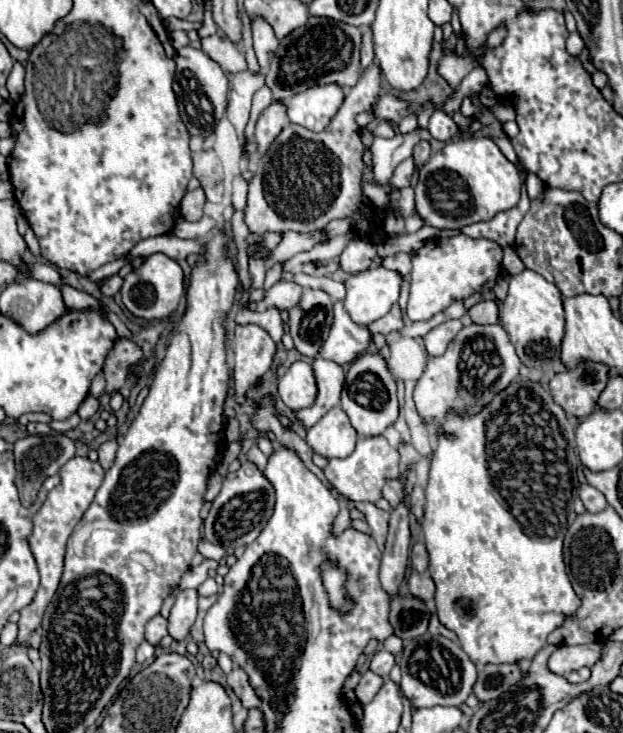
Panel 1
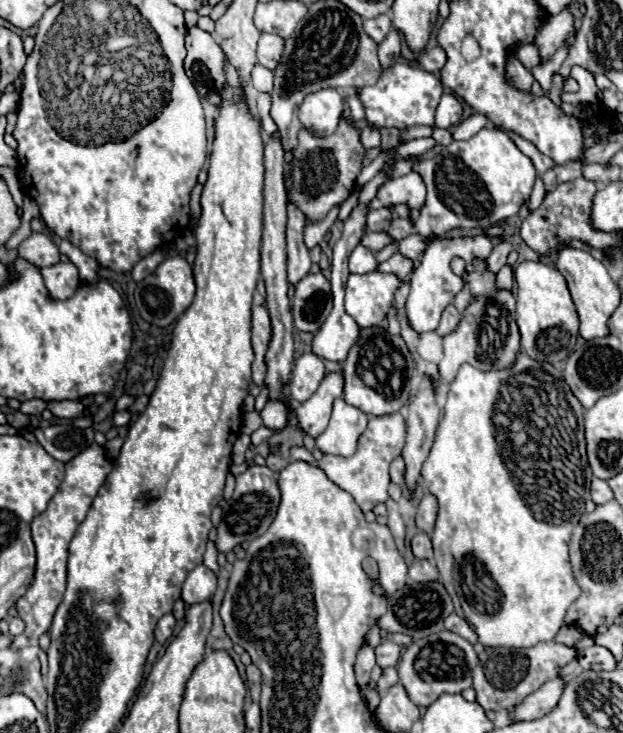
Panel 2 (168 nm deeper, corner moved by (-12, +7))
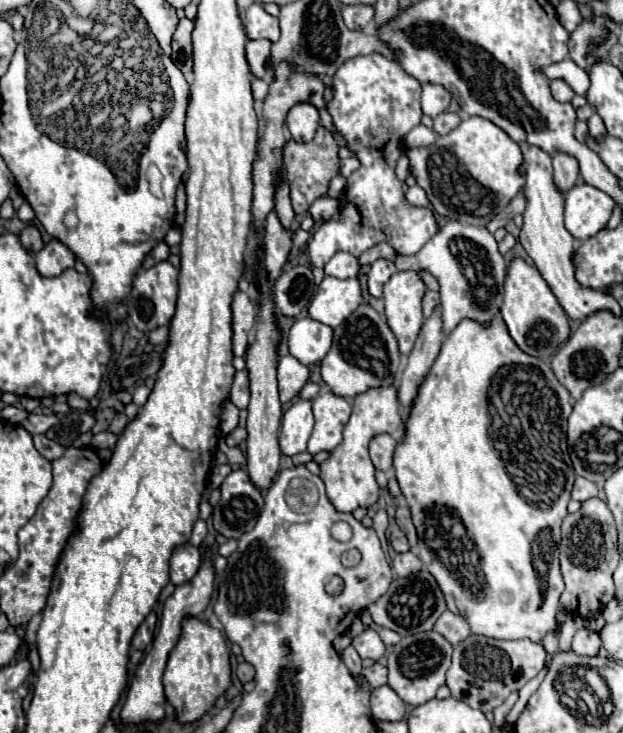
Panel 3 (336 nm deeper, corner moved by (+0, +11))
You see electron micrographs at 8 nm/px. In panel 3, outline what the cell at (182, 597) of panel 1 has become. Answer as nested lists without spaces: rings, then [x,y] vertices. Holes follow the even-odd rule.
[[[190,543],[178,547],[170,559],[170,581],[174,585],[184,585],[184,581],[192,581],[192,577],[198,573],[202,563],[200,551],[192,547]]]

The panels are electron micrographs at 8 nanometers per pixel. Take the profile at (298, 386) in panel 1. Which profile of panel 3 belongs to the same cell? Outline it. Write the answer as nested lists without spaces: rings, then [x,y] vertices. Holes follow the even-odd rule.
[[[282,355],[278,359],[278,391],[280,391],[280,401],[288,403],[292,401],[298,391],[308,383],[310,369],[306,365],[300,365],[296,357],[292,355]]]

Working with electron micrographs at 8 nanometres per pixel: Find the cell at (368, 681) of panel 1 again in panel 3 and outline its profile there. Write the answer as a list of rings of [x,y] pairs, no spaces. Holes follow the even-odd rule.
[[[374,663],[370,669],[364,669],[364,679],[370,683],[370,687],[380,687],[386,683],[388,669],[382,663]]]

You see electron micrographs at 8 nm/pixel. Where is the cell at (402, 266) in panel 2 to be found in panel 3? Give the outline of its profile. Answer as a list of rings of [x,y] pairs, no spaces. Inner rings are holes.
[[[378,259],[372,263],[368,271],[368,291],[372,297],[382,297],[382,287],[384,283],[396,273],[396,267],[388,259]]]

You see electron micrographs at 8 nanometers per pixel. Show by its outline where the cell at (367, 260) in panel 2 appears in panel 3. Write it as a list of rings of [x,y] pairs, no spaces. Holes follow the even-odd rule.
[[[338,251],[324,267],[326,275],[338,277],[338,279],[348,279],[348,277],[356,277],[360,271],[360,261],[358,257],[354,257],[352,253],[344,253]]]

